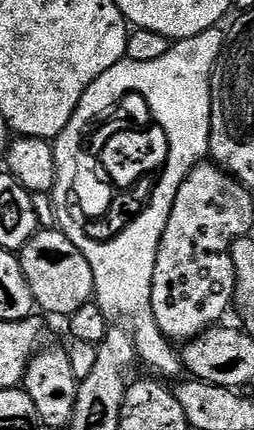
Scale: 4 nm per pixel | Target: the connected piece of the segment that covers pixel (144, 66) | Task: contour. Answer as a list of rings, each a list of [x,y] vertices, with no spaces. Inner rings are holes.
[[[221,27],[204,30],[204,34],[196,34],[187,40],[171,43],[168,54],[164,58],[156,58],[153,62],[136,62],[124,59],[112,70],[100,74],[92,86],[80,98],[80,106],[76,106],[76,114],[64,126],[62,133],[54,137],[54,157],[56,158],[56,182],[52,193],[54,219],[57,227],[88,258],[88,266],[92,266],[94,279],[94,300],[98,308],[110,322],[121,322],[134,337],[134,350],[139,361],[142,360],[151,368],[151,373],[159,377],[183,375],[182,357],[179,349],[156,326],[152,314],[152,278],[156,274],[156,254],[160,250],[160,242],[164,234],[164,226],[168,226],[168,214],[172,214],[172,202],[176,202],[176,194],[188,178],[194,167],[207,159],[210,150],[210,76],[218,56],[222,53],[224,32]],[[76,156],[94,156],[98,164],[100,180],[110,190],[110,210],[146,212],[122,240],[114,240],[114,244],[90,244],[86,236],[82,236],[82,228],[74,224],[74,216],[66,208],[68,188],[74,172]]]

